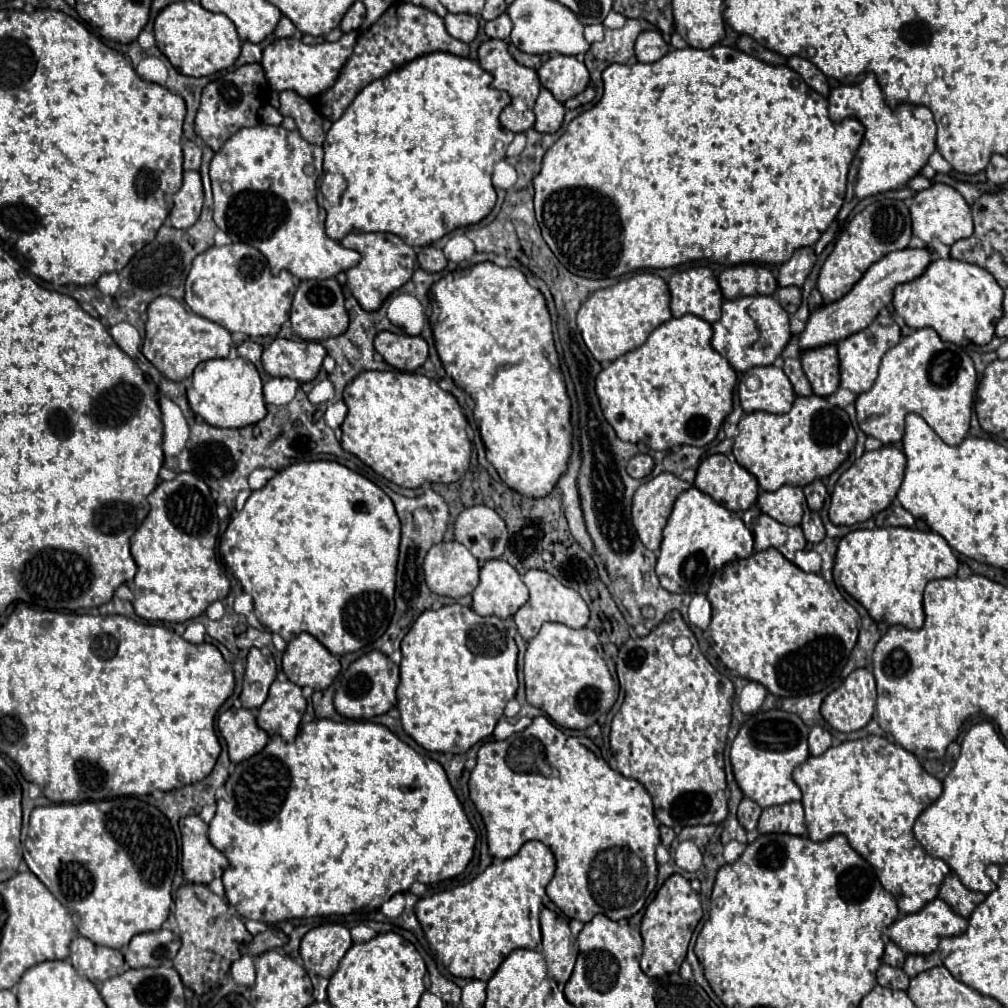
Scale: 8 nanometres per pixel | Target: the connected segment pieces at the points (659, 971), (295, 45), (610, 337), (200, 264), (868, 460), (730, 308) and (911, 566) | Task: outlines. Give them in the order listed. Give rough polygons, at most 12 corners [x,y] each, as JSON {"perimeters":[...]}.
{"perimeters":[[[669,876],[643,914],[641,970],[679,972],[703,916],[699,894]],[[357,32],[337,42],[281,38],[263,50],[273,90],[317,98],[335,84]],[[661,276],[593,292],[577,328],[597,362],[639,348],[671,320]],[[243,242],[193,260],[185,302],[229,332],[277,336],[293,276]],[[895,446],[865,452],[837,480],[829,520],[853,526],[889,506],[903,482]],[[771,296],[723,302],[711,344],[735,370],[773,364],[789,314]],[[849,532],[839,584],[875,622],[923,626],[957,556],[937,532]]]}

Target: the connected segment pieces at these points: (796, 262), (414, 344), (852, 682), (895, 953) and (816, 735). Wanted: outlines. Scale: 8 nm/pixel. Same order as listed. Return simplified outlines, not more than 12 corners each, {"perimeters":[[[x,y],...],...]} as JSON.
{"perimeters":[[[811,246],[795,250],[779,270],[779,286],[801,288],[817,256]],[[381,332],[375,350],[397,370],[427,360],[421,336]],[[857,668],[821,704],[839,732],[875,712],[875,678]],[[893,942],[885,946],[885,964],[903,968],[905,954]],[[823,726],[809,732],[811,756],[823,754],[831,746],[831,734]]]}

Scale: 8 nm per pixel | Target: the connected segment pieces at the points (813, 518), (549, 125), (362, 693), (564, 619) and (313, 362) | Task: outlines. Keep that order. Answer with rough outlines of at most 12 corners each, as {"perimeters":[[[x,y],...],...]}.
{"perimeters":[[[805,512],[801,530],[811,544],[825,538],[825,528],[817,512]],[[545,88],[535,102],[535,130],[555,134],[565,108]],[[373,650],[335,682],[335,710],[369,720],[395,706],[399,666]],[[543,570],[523,582],[519,634],[531,640],[545,622],[583,628],[589,608],[575,590]],[[275,338],[263,350],[267,374],[311,382],[327,350]]]}

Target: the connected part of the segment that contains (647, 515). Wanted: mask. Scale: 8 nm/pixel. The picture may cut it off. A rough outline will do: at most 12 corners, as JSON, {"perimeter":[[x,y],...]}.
{"perimeter":[[663,472],[637,488],[633,526],[659,550],[673,504],[689,482]]}

